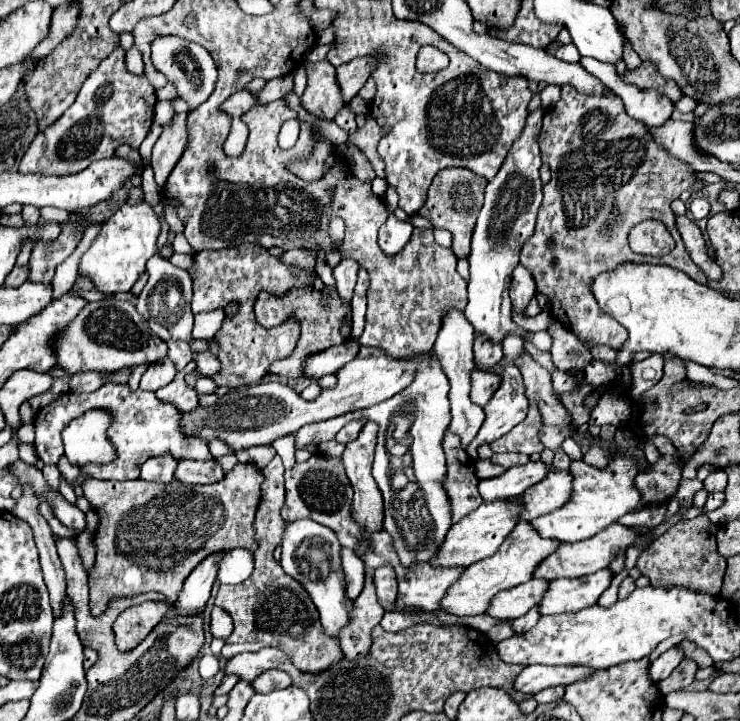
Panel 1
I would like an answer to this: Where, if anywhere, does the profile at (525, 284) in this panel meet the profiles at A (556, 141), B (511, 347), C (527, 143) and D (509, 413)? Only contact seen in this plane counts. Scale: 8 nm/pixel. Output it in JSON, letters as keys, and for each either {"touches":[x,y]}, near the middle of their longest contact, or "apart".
{"A":{"touches":[530,273]},"B":"apart","C":{"touches":[510,284]},"D":"apart"}

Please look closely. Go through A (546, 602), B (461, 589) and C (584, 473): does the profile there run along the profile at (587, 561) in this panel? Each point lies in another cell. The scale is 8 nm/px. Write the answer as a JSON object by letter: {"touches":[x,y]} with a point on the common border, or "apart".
{"A":{"touches":[578,577]},"B":{"touches":[544,559]},"C":{"touches":[590,537]}}

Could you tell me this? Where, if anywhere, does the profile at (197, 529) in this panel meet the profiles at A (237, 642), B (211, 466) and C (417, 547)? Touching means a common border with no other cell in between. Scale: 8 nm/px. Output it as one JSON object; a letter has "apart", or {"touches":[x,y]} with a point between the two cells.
{"A":{"touches":[255,512]},"B":{"touches":[201,483]},"C":"apart"}

